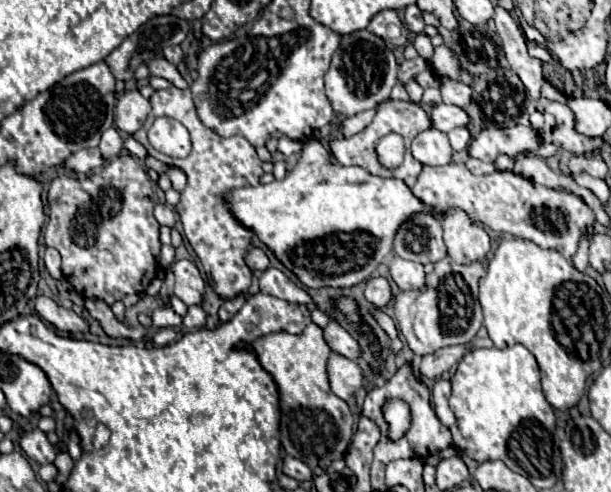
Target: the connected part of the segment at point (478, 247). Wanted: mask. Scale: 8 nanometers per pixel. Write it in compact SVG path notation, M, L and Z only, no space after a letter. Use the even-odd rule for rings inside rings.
M446 209L440 215L448 255L456 263L472 263L486 257L490 237L462 209Z

